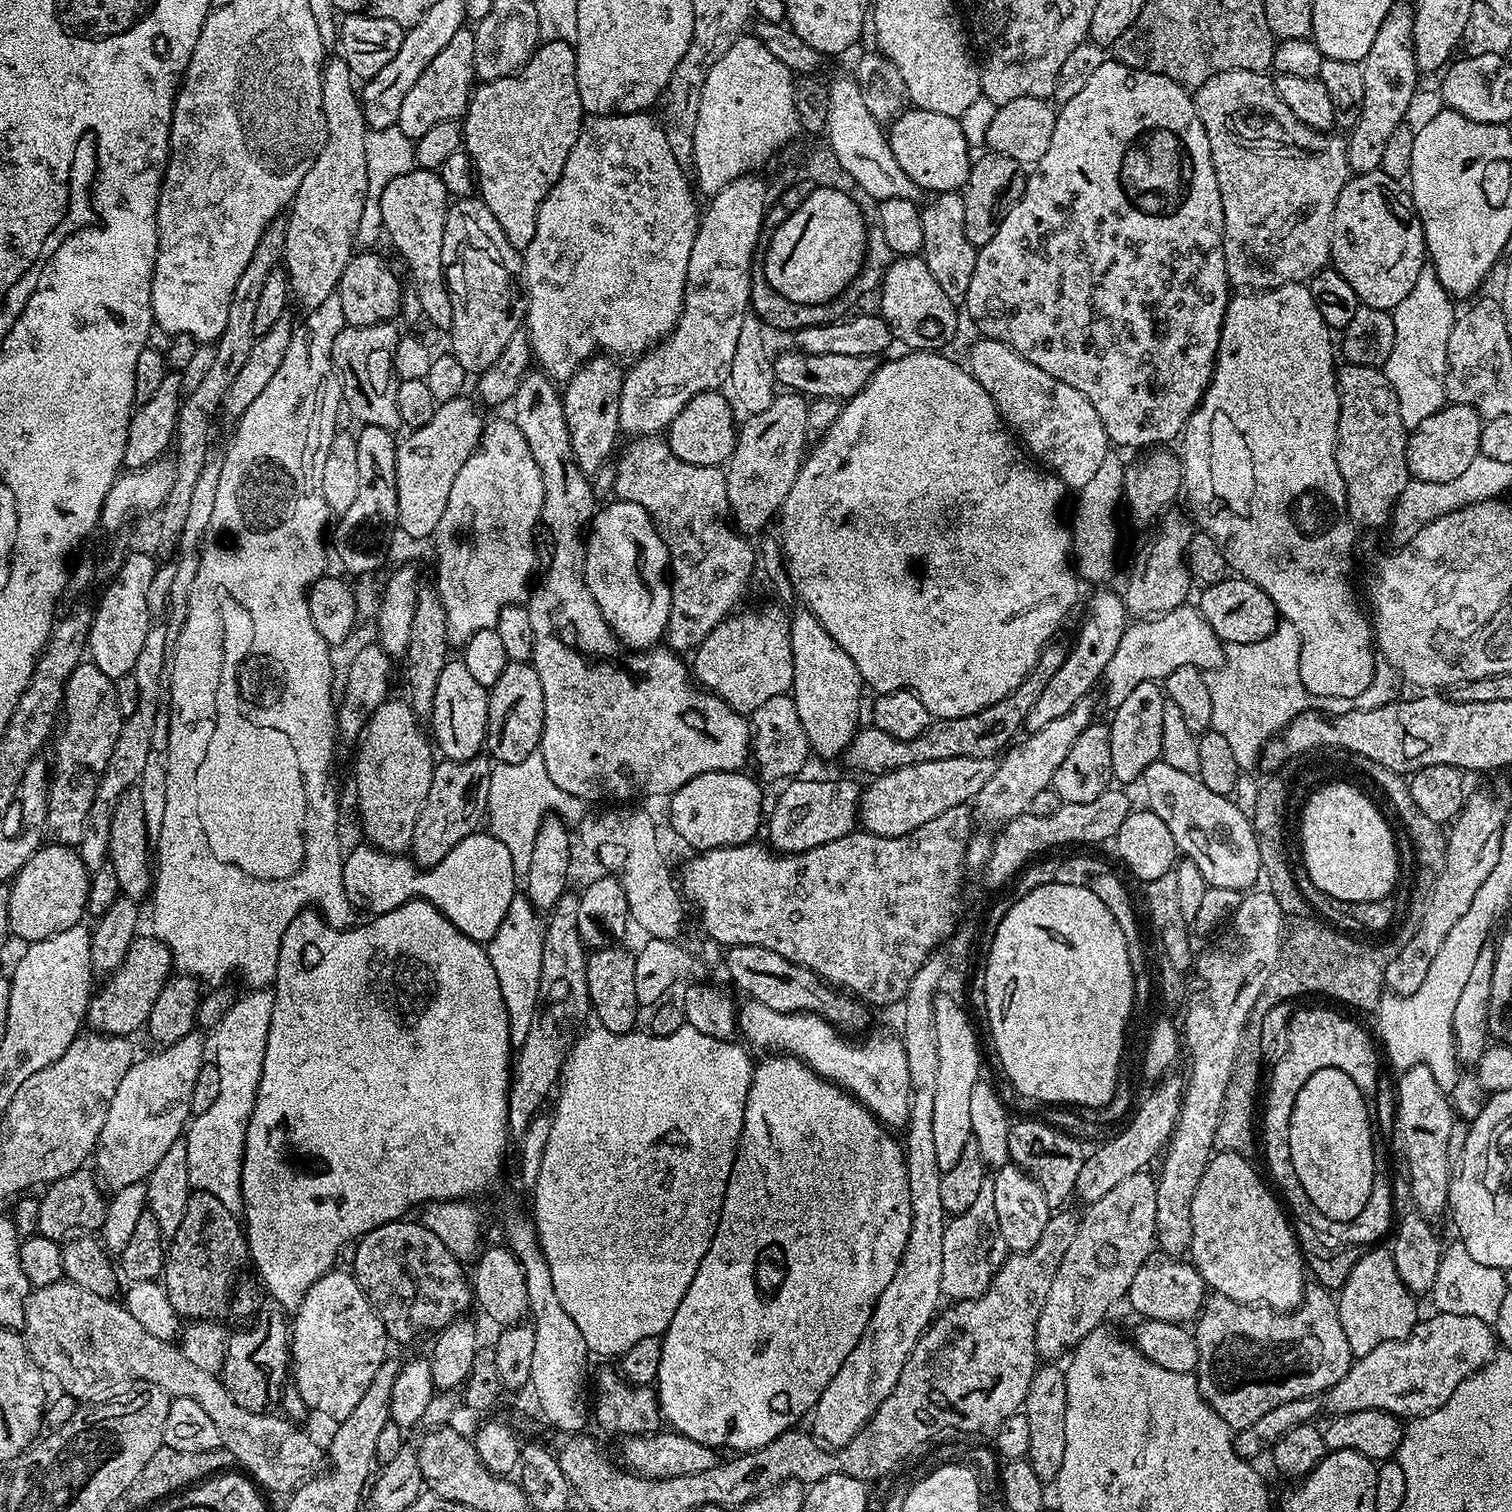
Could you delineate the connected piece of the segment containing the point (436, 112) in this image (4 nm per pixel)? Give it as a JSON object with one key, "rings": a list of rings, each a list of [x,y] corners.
{"rings":[[[465,26],[450,38],[450,42],[422,70],[422,78],[414,82],[414,87],[406,94],[402,102],[402,110],[398,110],[398,122],[396,127],[402,130],[410,139],[417,140],[430,126],[438,126],[438,122],[455,120],[463,117],[468,111],[468,101],[472,99],[474,81],[477,79],[476,63],[474,62],[475,31]]]}

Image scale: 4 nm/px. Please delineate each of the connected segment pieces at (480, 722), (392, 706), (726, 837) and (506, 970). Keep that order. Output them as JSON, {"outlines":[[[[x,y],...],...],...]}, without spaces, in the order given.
{"outlines":[[[[452,658],[446,666],[442,666],[442,675],[438,677],[438,690],[434,690],[434,710],[430,717],[430,723],[432,723],[430,732],[434,737],[435,747],[439,751],[441,748],[447,759],[472,760],[481,755],[487,734],[488,695],[489,689],[482,687],[470,674],[470,670],[466,670],[463,659]]],[[[385,699],[375,708],[359,738],[354,773],[358,786],[355,805],[360,808],[367,843],[383,852],[404,854],[412,847],[418,814],[426,802],[426,794],[430,794],[434,744],[411,705],[403,699],[392,699]]],[[[743,771],[698,774],[698,778],[690,778],[686,786],[672,793],[667,801],[672,828],[690,847],[696,848],[692,850],[708,852],[711,848],[750,844],[757,839],[756,831],[761,831],[766,816],[764,792],[755,779],[744,775]]],[[[518,894],[506,910],[506,918],[498,926],[498,932],[486,947],[490,966],[498,974],[498,986],[502,989],[502,1002],[506,1002],[508,1015],[508,1039],[518,1046],[526,1042],[541,1007],[540,983],[542,982],[542,942],[546,924],[541,913],[528,899],[527,895]]]]}

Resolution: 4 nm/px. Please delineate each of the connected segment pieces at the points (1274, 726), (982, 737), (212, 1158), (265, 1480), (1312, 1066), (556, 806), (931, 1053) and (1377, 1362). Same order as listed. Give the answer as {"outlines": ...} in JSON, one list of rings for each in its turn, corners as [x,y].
{"outlines":[[[[1281,619],[1268,635],[1245,644],[1229,644],[1224,661],[1204,672],[1210,690],[1211,731],[1230,742],[1241,770],[1261,763],[1266,745],[1300,712],[1323,709],[1325,697],[1312,696],[1300,677],[1300,635],[1290,620]]],[[[1049,646],[1040,651],[1040,657],[1031,674],[1013,692],[1006,694],[1006,698],[969,716],[949,720],[933,719],[925,732],[918,734],[918,738],[909,740],[894,738],[894,734],[886,734],[886,730],[878,730],[871,726],[861,727],[846,751],[846,759],[864,772],[881,774],[898,770],[902,766],[910,766],[912,763],[930,762],[931,759],[959,756],[976,759],[995,757],[1017,739],[1016,731],[1024,728],[1024,719],[1030,714],[1030,710],[1034,710],[1034,702],[1042,698],[1042,690],[1046,690],[1050,678],[1056,673],[1058,655],[1056,656],[1054,648]]],[[[271,987],[254,988],[244,994],[237,995],[236,1001],[222,1018],[221,1024],[215,1028],[216,1057],[214,1063],[218,1070],[218,1078],[222,1086],[218,1089],[218,1099],[210,1106],[210,1110],[195,1113],[194,1119],[187,1125],[186,1158],[190,1162],[190,1182],[197,1192],[214,1194],[226,1210],[239,1213],[244,1206],[240,1179],[244,1165],[244,1143],[246,1130],[250,1122],[250,1114],[254,1110],[254,1102],[258,1094],[258,1086],[262,1078],[262,1062],[266,1058],[266,1038],[270,1030],[270,1018],[274,1014],[274,991]]],[[[61,1280],[50,1285],[35,1287],[24,1304],[24,1323],[22,1334],[25,1344],[35,1358],[35,1362],[45,1375],[52,1377],[60,1384],[60,1390],[68,1396],[74,1397],[78,1402],[92,1402],[112,1391],[121,1389],[131,1382],[141,1384],[153,1384],[162,1390],[166,1390],[173,1398],[194,1398],[210,1414],[214,1426],[218,1426],[221,1445],[232,1455],[233,1461],[241,1464],[243,1471],[265,1493],[288,1492],[295,1493],[301,1483],[317,1471],[316,1468],[326,1460],[326,1452],[320,1448],[304,1432],[299,1432],[297,1425],[291,1419],[283,1415],[272,1416],[271,1411],[251,1412],[242,1410],[230,1398],[230,1390],[226,1390],[223,1379],[217,1373],[210,1370],[201,1370],[189,1362],[186,1354],[171,1340],[154,1338],[139,1324],[130,1314],[123,1303],[111,1297],[94,1294],[89,1288],[78,1286],[69,1280]]],[[[1297,1007],[1293,1011],[1289,1020],[1289,1050],[1271,1069],[1272,1077],[1269,1080],[1267,1077],[1266,1091],[1262,1096],[1262,1115],[1258,1120],[1258,1136],[1262,1144],[1274,1144],[1274,1152],[1262,1154],[1262,1156],[1280,1156],[1278,1164],[1288,1166],[1282,1172],[1292,1174],[1292,1164],[1288,1164],[1288,1119],[1294,1114],[1294,1102],[1298,1098],[1298,1090],[1302,1090],[1302,1086],[1306,1086],[1306,1078],[1310,1078],[1310,1074],[1318,1074],[1318,1070],[1323,1068],[1342,1070],[1350,1074],[1350,1078],[1354,1078],[1365,1100],[1372,1102],[1377,1099],[1376,1091],[1380,1088],[1381,1057],[1378,1055],[1374,1040],[1373,1044],[1362,1025],[1355,1024],[1350,1017],[1343,1016],[1332,1008]]],[[[539,750],[522,762],[497,763],[493,767],[486,824],[492,835],[498,838],[498,842],[505,844],[506,850],[510,850],[510,862],[518,874],[527,874],[530,870],[530,858],[534,855],[534,838],[538,834],[538,826],[545,816],[552,813],[559,814],[565,821],[579,822],[586,813],[586,804],[579,796],[566,794],[558,790],[554,782],[550,782],[550,774],[546,774],[546,762],[542,762]]],[[[936,952],[928,957],[911,979],[902,1001],[904,1016],[900,1037],[904,1041],[911,1084],[910,1114],[902,1147],[906,1178],[910,1182],[912,1229],[910,1238],[906,1238],[906,1250],[898,1262],[898,1270],[894,1270],[890,1286],[882,1290],[870,1314],[870,1322],[862,1338],[858,1338],[858,1346],[850,1350],[850,1358],[846,1358],[846,1362],[842,1362],[842,1370],[830,1378],[826,1390],[822,1390],[810,1413],[811,1435],[831,1449],[846,1446],[876,1413],[878,1406],[886,1402],[886,1394],[894,1390],[898,1374],[902,1374],[902,1366],[906,1366],[906,1358],[914,1350],[921,1332],[932,1323],[941,1307],[939,1283],[946,1213],[942,1206],[941,1170],[934,1147],[934,1089],[938,1076],[938,1054],[937,1036],[933,1030],[933,1002],[948,974],[948,962],[940,955]]],[[[1436,1312],[1432,1314],[1429,1320],[1421,1319],[1416,1325],[1416,1329],[1407,1336],[1405,1340],[1391,1340],[1390,1342],[1382,1342],[1382,1346],[1374,1346],[1374,1350],[1370,1350],[1370,1354],[1359,1357],[1353,1363],[1352,1368],[1346,1373],[1334,1385],[1329,1388],[1326,1395],[1323,1397],[1322,1404],[1325,1409],[1329,1408],[1329,1413],[1332,1416],[1341,1416],[1342,1414],[1350,1414],[1354,1410],[1382,1410],[1383,1412],[1389,1412],[1390,1415],[1397,1418],[1415,1418],[1418,1416],[1425,1416],[1428,1412],[1438,1410],[1444,1403],[1450,1398],[1450,1394],[1454,1394],[1454,1390],[1458,1390],[1458,1386],[1466,1378],[1470,1378],[1478,1371],[1483,1368],[1489,1360],[1492,1359],[1494,1353],[1497,1351],[1498,1341],[1494,1335],[1494,1328],[1491,1323],[1483,1321],[1480,1318],[1466,1317],[1465,1314],[1446,1314],[1442,1312]]]]}

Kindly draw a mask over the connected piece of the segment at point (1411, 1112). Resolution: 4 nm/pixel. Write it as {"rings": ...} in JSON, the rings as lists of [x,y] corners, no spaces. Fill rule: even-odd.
{"rings":[[[1419,1064],[1413,1068],[1403,1069],[1399,1073],[1400,1085],[1396,1088],[1396,1128],[1404,1139],[1404,1152],[1402,1159],[1409,1166],[1409,1184],[1412,1191],[1411,1203],[1416,1204],[1415,1211],[1425,1218],[1437,1218],[1445,1215],[1448,1206],[1448,1191],[1454,1171],[1454,1163],[1447,1157],[1447,1146],[1450,1143],[1450,1134],[1454,1123],[1454,1109],[1449,1093],[1444,1092],[1434,1082],[1434,1074],[1425,1064]]]}

